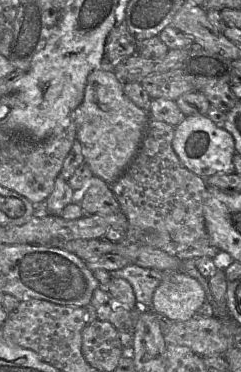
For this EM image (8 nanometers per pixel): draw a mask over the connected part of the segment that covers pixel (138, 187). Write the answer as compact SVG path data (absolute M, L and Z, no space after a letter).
M150 118L140 147L125 172L110 187L127 218L127 230L123 242L128 245L149 246L177 257L182 261L201 257L214 259L220 249L209 237L203 214L206 198L206 180L187 170L172 148L175 127Z

